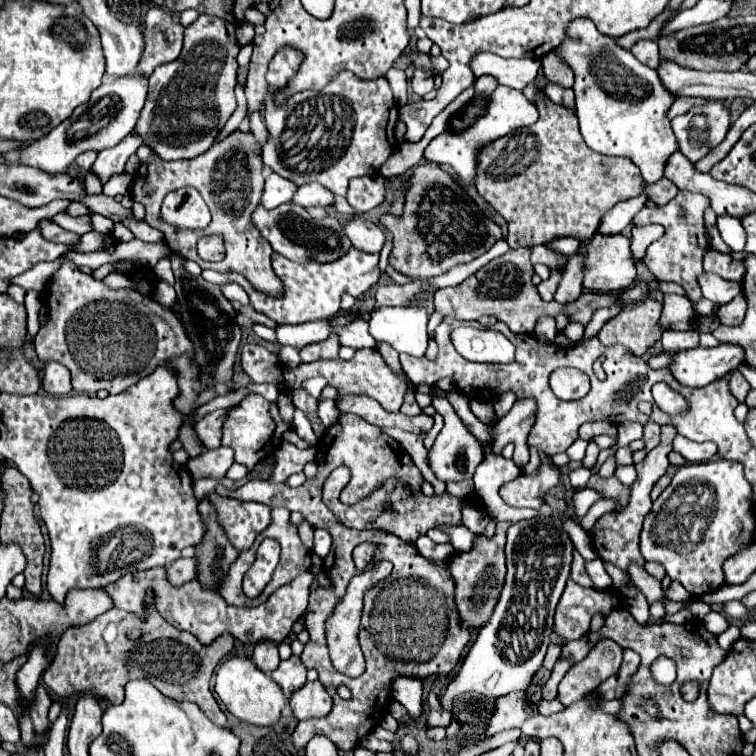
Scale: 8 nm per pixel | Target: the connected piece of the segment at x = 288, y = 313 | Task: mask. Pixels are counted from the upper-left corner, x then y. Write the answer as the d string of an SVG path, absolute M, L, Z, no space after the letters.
M353 247L352 251L348 251L342 259L338 259L334 263L306 263L306 265L302 265L302 263L292 263L290 259L274 253L272 255L272 269L280 277L280 281L284 283L284 293L280 299L274 299L270 295L256 291L242 275L236 275L236 273L224 275L218 271L202 271L202 277L210 283L216 283L216 285L238 283L248 293L250 303L256 311L268 315L270 319L274 319L280 325L286 325L286 323L296 325L296 323L306 323L306 321L316 321L316 319L330 319L340 311L342 291L348 291L352 297L360 297L372 285L376 285L380 275L382 275L378 269L378 259L380 259L378 253L372 255L372 253L365 253Z

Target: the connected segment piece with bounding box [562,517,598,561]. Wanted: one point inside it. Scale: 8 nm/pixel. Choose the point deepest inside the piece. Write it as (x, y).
(582, 542)

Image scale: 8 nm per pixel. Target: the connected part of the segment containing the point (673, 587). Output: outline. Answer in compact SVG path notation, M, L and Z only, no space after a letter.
M672 581L672 583L670 583L670 587L662 591L662 595L664 595L666 599L670 599L670 601L684 601L684 599L688 599L688 597L690 597L690 595L688 595L688 591L686 591L680 583L676 583L676 581Z

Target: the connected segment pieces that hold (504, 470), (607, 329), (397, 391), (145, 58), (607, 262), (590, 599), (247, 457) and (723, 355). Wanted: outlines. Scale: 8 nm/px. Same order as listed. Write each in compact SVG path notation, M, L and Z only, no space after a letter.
M488 443L488 447L484 451L484 461L476 467L476 473L474 473L474 487L476 487L478 497L484 501L488 515L492 515L494 519L498 519L498 521L522 521L538 515L537 510L512 509L508 505L502 505L498 489L504 483L514 481L520 473L522 471L514 461L492 453L492 443Z
M648 299L636 307L624 309L612 317L598 333L602 345L626 345L634 355L644 355L662 335L658 325L662 315L662 303Z
M360 349L356 351L356 355L350 361L342 361L342 359L332 359L332 361L314 361L314 363L300 363L298 367L286 367L284 369L284 381L288 383L288 389L294 391L302 385L302 381L310 379L310 377L326 377L330 385L336 385L340 395L368 395L372 399L376 399L386 411L398 411L404 399L404 391L406 391L406 383L402 379L398 379L388 365L384 363L384 359L380 357L380 353L376 349Z
M152 7L144 21L146 49L138 63L138 71L148 77L158 65L174 61L182 51L182 33L184 27L176 13Z
M596 233L588 247L580 247L578 253L584 251L584 263L582 263L582 269L584 269L584 289L588 291L594 291L594 293L618 293L618 291L624 291L626 287L630 287L636 279L636 263L632 259L632 253L630 253L630 241L624 237L624 235L602 235L602 233Z
M568 579L556 609L554 631L564 639L580 639L590 631L590 619L594 613L608 615L618 605L620 595L616 591L586 589Z
M248 395L240 405L228 409L228 417L224 421L224 437L222 445L228 445L236 453L236 463L246 465L250 471L276 451L276 447L282 443L282 433L288 431L288 425L284 419L280 419L278 405L266 401L262 395Z
M722 343L718 347L696 347L678 351L672 357L670 373L686 387L706 387L724 377L744 361L744 351L738 345Z

